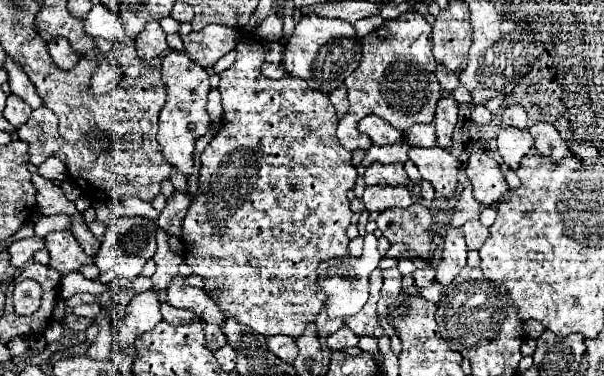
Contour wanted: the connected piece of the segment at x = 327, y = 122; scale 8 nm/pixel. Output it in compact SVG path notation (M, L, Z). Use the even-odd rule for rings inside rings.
M239 41L237 43L237 61L225 69L223 73L219 73L221 83L219 83L219 93L223 97L223 121L221 121L221 129L217 131L217 135L211 139L211 143L205 147L203 155L201 155L201 171L199 171L199 191L183 219L183 247L185 247L185 263L193 269L195 275L203 277L205 287L203 291L207 291L207 295L211 295L211 299L221 307L221 311L225 311L229 317L237 319L237 323L251 327L255 333L261 335L289 335L289 337L299 337L307 323L315 321L315 315L321 311L323 307L323 293L317 287L317 267L323 259L331 259L331 257L345 257L347 255L347 245L349 245L349 237L345 235L345 229L349 227L349 219L353 215L353 211L349 209L349 199L347 199L347 189L351 189L355 185L357 179L357 171L351 163L351 151L343 149L335 137L335 129L337 129L337 115L335 109L329 101L329 95L321 93L321 91L313 91L307 87L307 83L299 77L283 77L279 81L267 79L261 75L261 65L263 65L263 45L259 41Z

